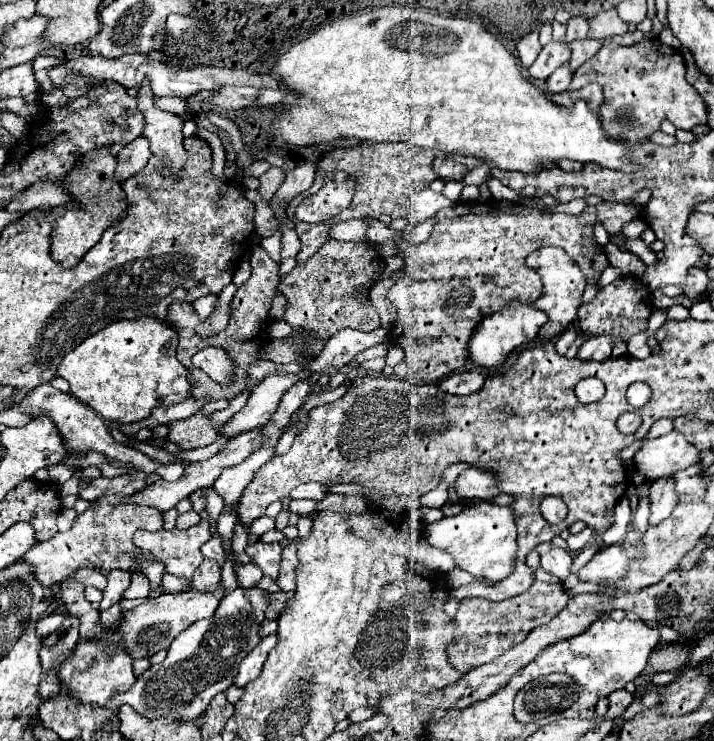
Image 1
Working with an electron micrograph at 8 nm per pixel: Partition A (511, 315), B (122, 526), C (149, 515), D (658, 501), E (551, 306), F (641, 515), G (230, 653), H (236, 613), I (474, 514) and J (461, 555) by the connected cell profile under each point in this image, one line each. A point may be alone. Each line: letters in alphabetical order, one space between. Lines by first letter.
A
B C
D
E
F
G H
I J

